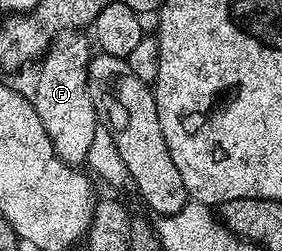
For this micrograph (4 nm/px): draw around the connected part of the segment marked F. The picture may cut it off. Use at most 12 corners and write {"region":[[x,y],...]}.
{"region":[[51,42],[34,98],[53,151],[76,167],[97,124],[86,89],[93,45]]}

